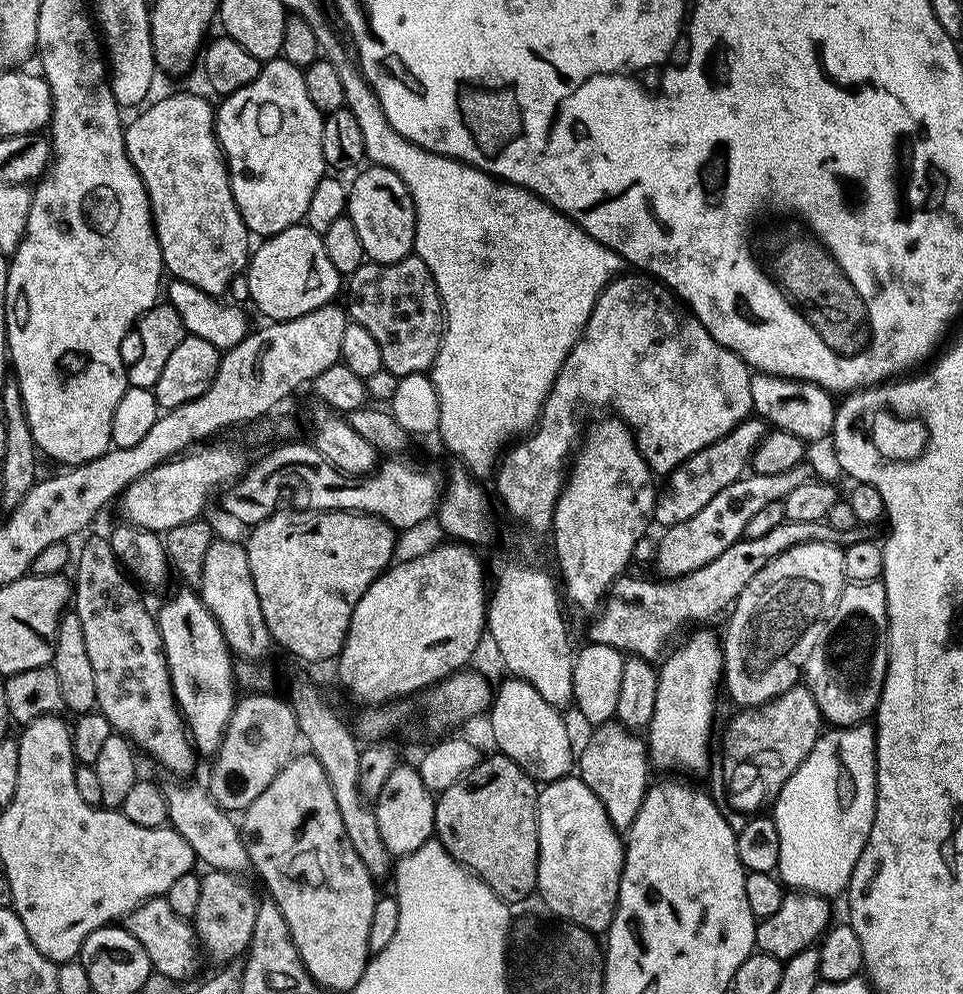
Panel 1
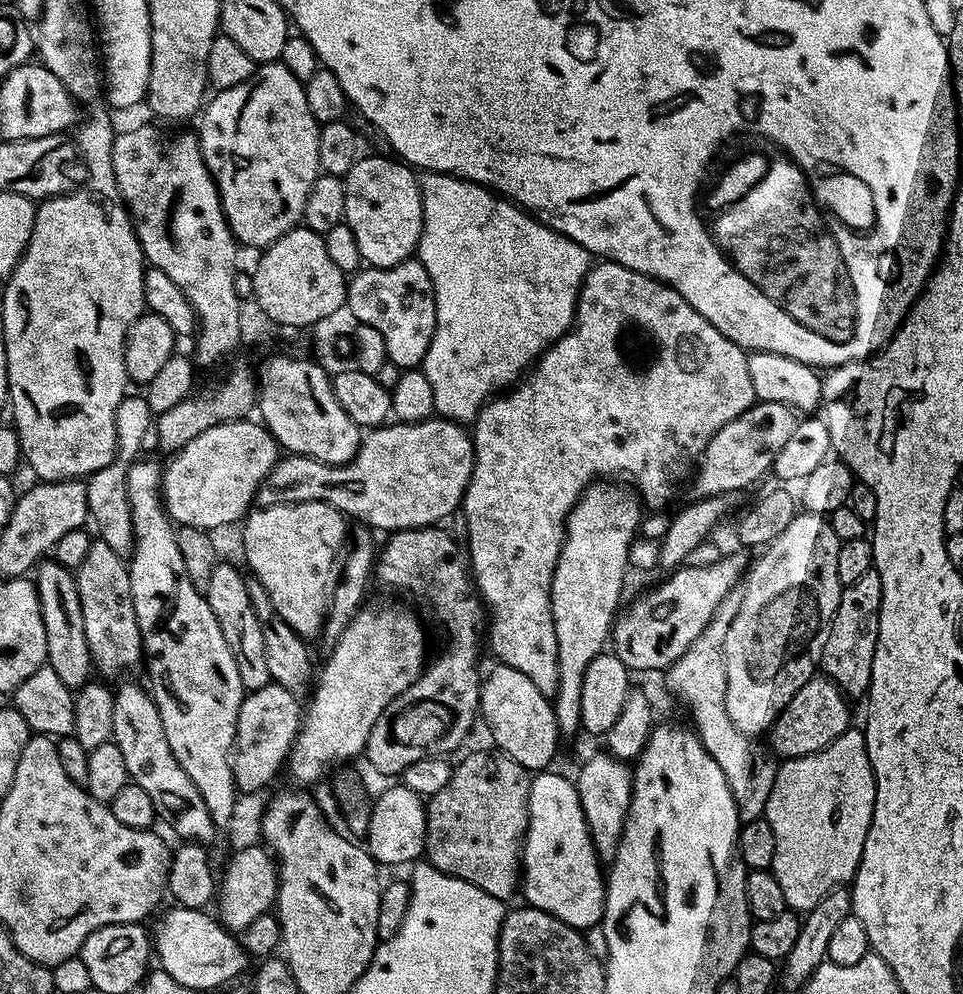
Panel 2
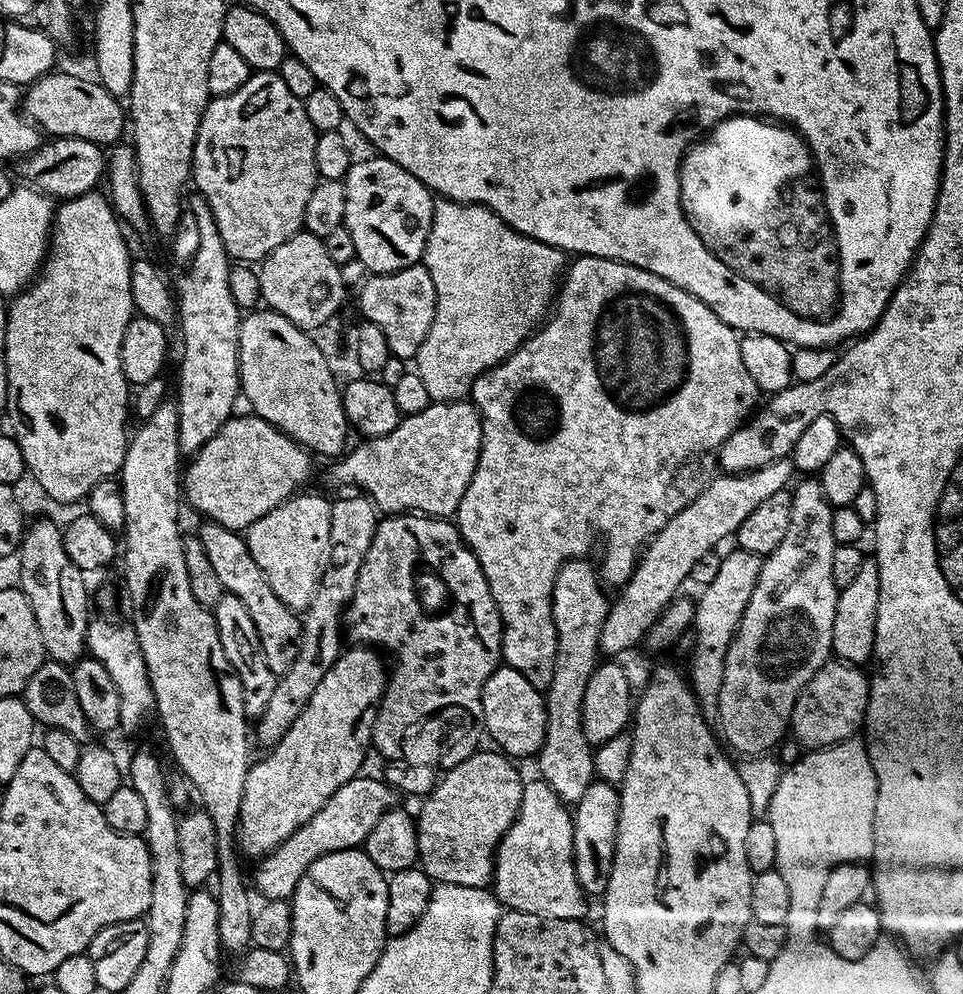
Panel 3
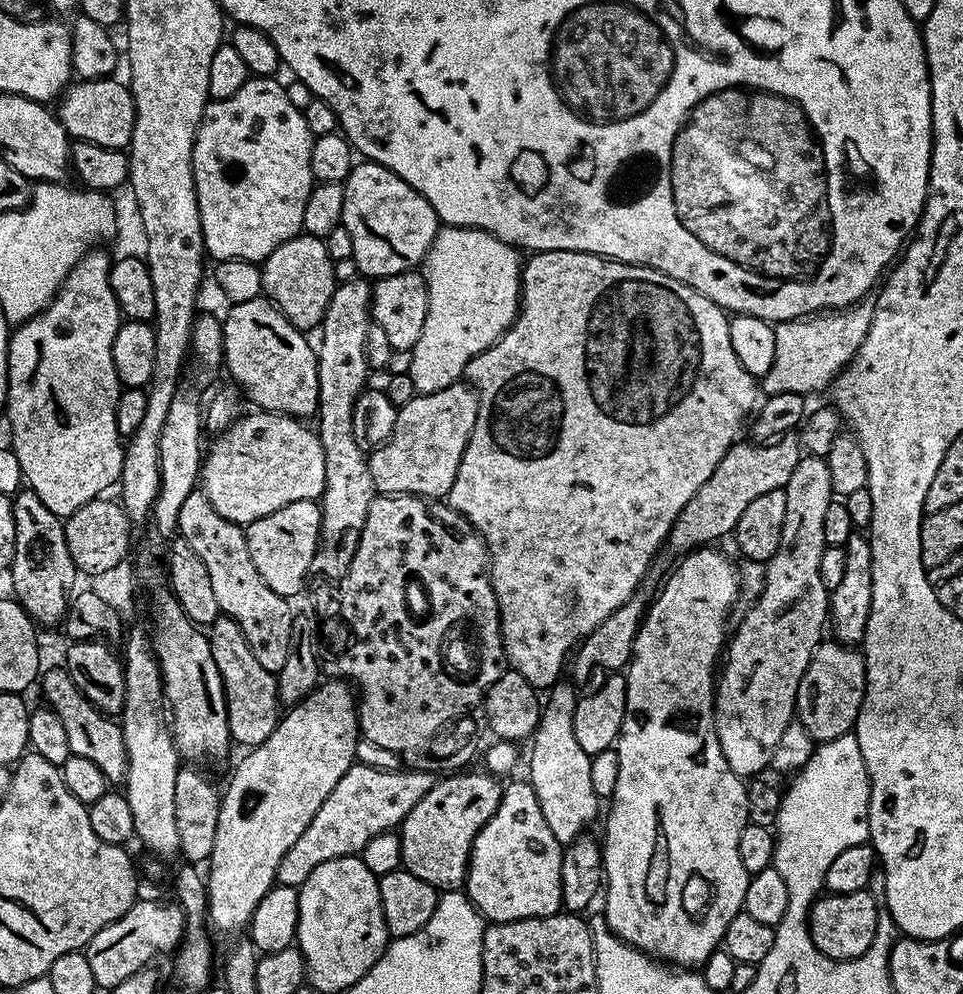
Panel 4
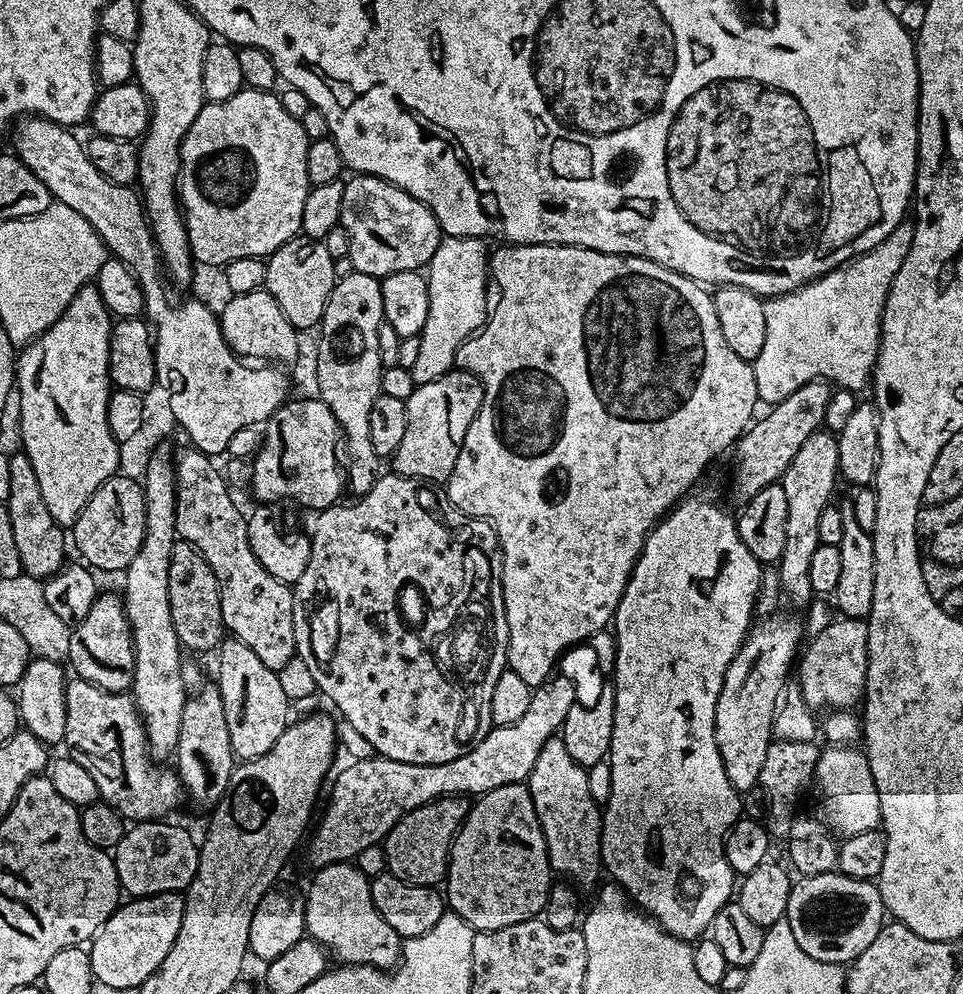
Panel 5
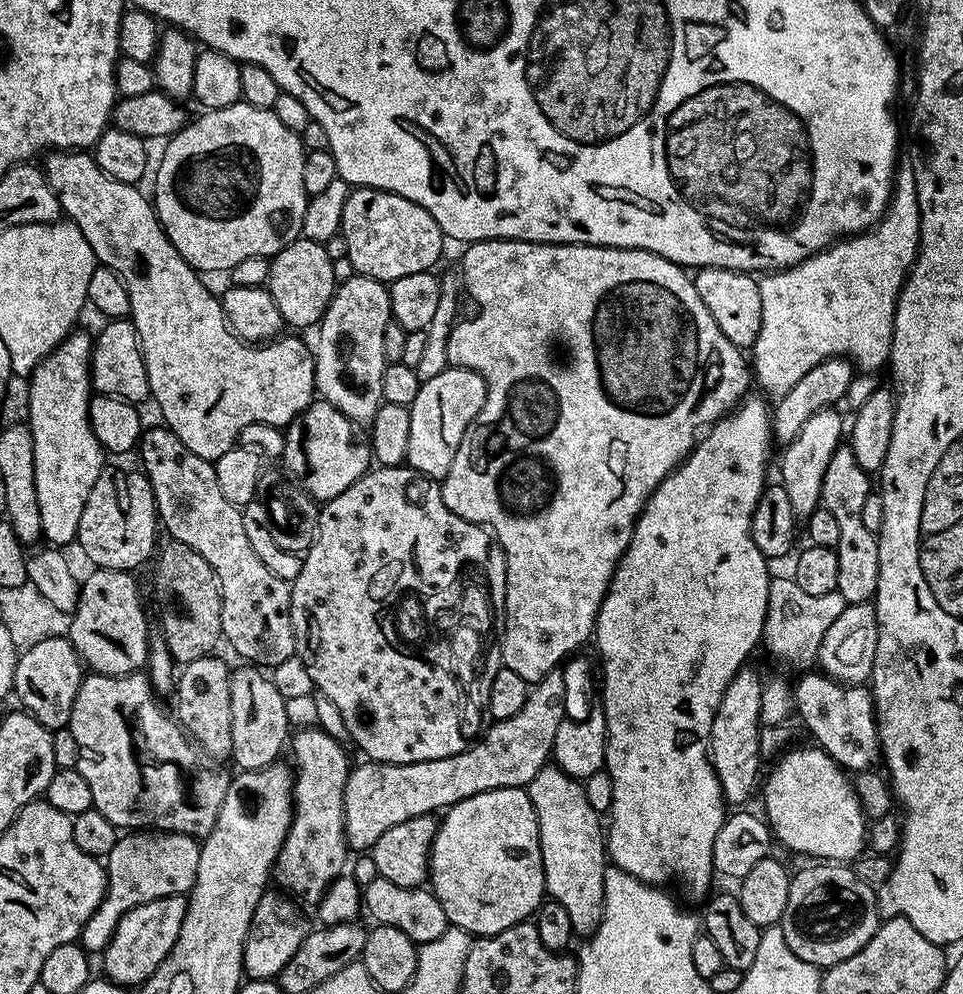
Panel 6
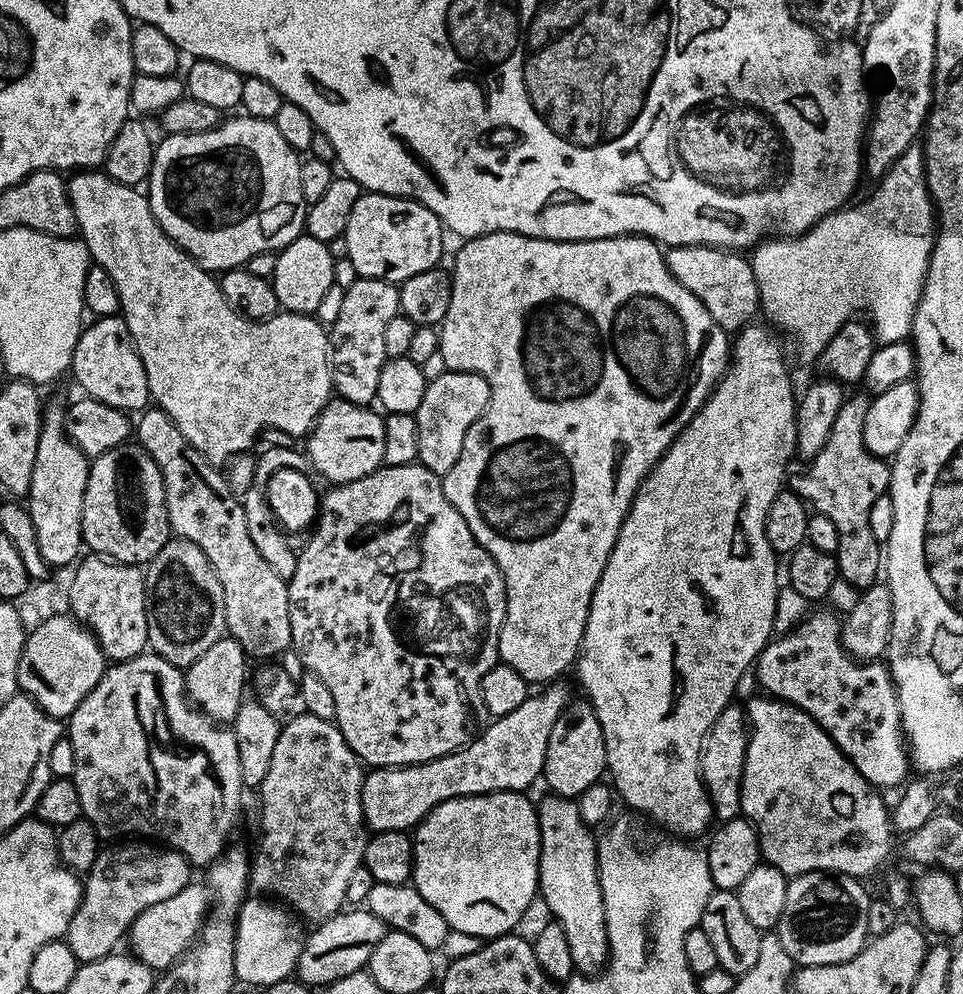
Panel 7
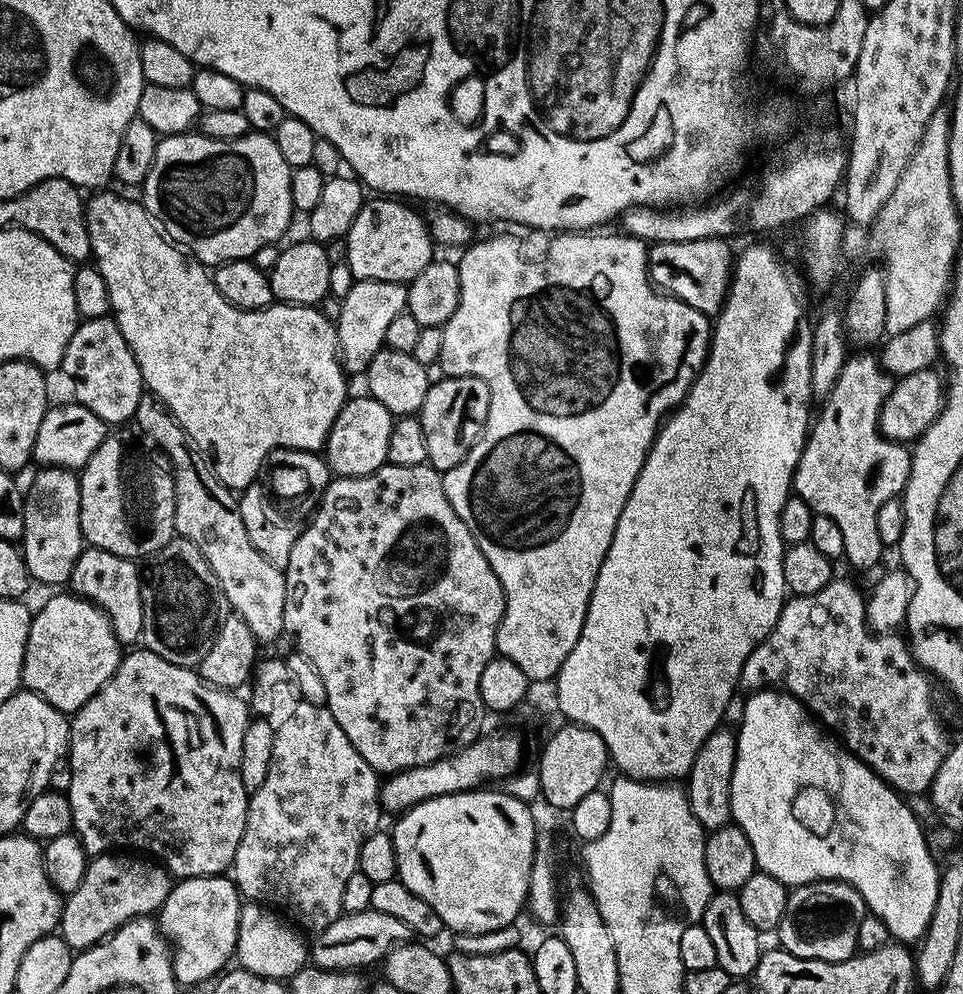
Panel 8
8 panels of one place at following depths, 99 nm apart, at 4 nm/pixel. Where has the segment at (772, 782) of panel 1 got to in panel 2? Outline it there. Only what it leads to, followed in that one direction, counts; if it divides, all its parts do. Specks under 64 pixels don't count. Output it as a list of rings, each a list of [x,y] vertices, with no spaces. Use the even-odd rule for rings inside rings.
[[[817,674],[790,698],[788,705],[780,711],[780,717],[775,720],[770,729],[772,748],[780,758],[795,758],[809,756],[821,752],[826,746],[835,742],[850,726],[848,720],[849,701],[838,697],[838,689],[833,680],[823,674]]]

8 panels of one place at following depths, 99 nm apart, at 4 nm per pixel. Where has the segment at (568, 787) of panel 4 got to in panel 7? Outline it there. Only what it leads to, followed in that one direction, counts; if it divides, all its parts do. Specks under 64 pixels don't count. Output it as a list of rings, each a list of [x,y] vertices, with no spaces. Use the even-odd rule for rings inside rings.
[[[548,794],[544,801],[539,801],[536,817],[540,827],[540,886],[539,899],[544,899],[546,907],[552,911],[551,919],[562,926],[566,934],[566,943],[570,945],[570,958],[574,958],[574,969],[584,976],[605,971],[609,963],[608,938],[606,926],[606,906],[602,898],[600,885],[600,853],[597,837],[592,837],[593,829],[582,820],[575,799],[567,796]]]

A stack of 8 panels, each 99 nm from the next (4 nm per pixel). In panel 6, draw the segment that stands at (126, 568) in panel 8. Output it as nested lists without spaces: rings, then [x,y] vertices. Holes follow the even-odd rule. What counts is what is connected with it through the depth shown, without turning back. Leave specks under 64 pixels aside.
[[[97,568],[96,572],[91,575],[89,579],[81,583],[80,586],[80,601],[76,607],[76,611],[71,613],[72,625],[69,628],[69,632],[66,635],[67,639],[71,640],[72,645],[76,648],[77,654],[80,656],[81,661],[85,665],[88,664],[93,673],[101,676],[129,676],[131,672],[139,672],[148,663],[148,641],[150,639],[150,631],[148,632],[148,616],[144,613],[144,604],[140,601],[140,588],[136,585],[136,580],[131,571],[123,572],[117,568]]]

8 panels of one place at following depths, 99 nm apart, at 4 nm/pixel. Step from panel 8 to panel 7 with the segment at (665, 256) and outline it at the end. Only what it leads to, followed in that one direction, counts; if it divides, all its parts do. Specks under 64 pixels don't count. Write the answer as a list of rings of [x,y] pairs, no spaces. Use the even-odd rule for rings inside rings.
[[[705,244],[668,248],[666,252],[670,274],[674,274],[674,278],[682,282],[682,286],[686,286],[686,290],[690,290],[690,294],[694,294],[694,298],[698,298],[698,302],[706,306],[706,310],[710,310],[710,318],[714,318],[714,322],[718,322],[718,326],[722,326],[729,334],[739,332],[755,317],[752,315],[760,308],[760,295],[754,278],[754,270],[751,263],[745,257],[743,260],[740,256],[743,255],[739,251],[727,248],[708,248]]]

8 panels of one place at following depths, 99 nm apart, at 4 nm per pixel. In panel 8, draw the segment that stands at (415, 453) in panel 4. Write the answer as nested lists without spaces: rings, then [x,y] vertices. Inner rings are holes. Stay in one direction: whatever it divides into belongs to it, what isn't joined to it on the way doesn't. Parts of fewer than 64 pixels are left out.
[[[448,376],[443,379],[429,387],[426,402],[418,413],[426,434],[428,463],[441,474],[449,472],[466,458],[471,440],[483,423],[489,401],[489,393],[486,393],[484,384],[476,383],[476,376]],[[465,414],[470,414],[470,418],[464,419]]]

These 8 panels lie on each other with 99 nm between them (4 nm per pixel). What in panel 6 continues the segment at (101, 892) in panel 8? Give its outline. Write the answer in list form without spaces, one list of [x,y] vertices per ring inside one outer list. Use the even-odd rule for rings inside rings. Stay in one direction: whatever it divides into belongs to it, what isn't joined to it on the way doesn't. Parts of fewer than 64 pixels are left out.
[[[132,830],[117,839],[114,850],[106,858],[108,888],[104,900],[94,910],[80,932],[79,945],[89,954],[99,953],[102,948],[100,928],[111,930],[124,917],[125,912],[138,903],[136,896],[136,872],[140,875],[140,888],[149,897],[178,896],[191,892],[198,874],[198,858],[201,841],[184,832],[158,832],[155,830]],[[136,852],[140,852],[140,865],[136,868]]]

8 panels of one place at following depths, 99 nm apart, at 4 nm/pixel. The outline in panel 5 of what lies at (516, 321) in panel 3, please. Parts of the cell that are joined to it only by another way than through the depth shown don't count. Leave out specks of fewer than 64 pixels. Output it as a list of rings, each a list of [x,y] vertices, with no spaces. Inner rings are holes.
[[[444,236],[434,258],[426,266],[428,289],[430,290],[430,314],[426,314],[426,326],[419,334],[422,350],[410,369],[416,385],[434,382],[439,376],[453,371],[456,363],[456,352],[475,333],[484,326],[490,315],[490,252],[484,249],[485,241],[475,236]]]

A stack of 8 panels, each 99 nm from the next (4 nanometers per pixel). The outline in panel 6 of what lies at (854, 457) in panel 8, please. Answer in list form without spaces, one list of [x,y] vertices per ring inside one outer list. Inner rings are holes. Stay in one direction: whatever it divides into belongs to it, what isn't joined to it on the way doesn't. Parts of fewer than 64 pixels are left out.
[[[841,446],[830,458],[830,464],[826,466],[826,478],[822,478],[822,494],[820,502],[823,508],[834,514],[838,522],[838,586],[836,591],[842,594],[845,604],[866,604],[876,595],[878,586],[878,546],[880,541],[877,533],[866,530],[862,523],[862,502],[873,491],[874,484],[870,481],[869,473],[858,466],[852,449]]]

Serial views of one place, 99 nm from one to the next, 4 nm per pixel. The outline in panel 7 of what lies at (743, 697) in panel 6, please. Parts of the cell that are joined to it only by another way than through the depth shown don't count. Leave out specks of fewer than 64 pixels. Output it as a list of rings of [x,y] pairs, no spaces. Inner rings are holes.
[[[733,702],[714,718],[710,730],[704,735],[704,744],[700,748],[700,778],[712,803],[712,811],[717,821],[734,820],[741,815],[740,787],[744,777],[744,759],[748,749],[750,725],[746,712],[739,703]]]

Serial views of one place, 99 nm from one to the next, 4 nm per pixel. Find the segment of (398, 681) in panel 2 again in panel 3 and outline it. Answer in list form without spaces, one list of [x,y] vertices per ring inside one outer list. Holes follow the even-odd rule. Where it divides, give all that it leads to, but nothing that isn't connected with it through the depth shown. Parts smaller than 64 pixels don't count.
[[[352,646],[341,651],[340,657],[326,670],[326,678],[318,682],[314,694],[306,702],[302,714],[294,718],[294,726],[282,734],[278,743],[267,749],[268,757],[251,765],[244,782],[244,793],[240,803],[240,824],[236,828],[238,848],[245,857],[259,858],[272,852],[294,830],[298,830],[346,782],[361,775],[364,755],[372,744],[372,728],[376,725],[376,709],[380,706],[380,699],[384,696],[386,687],[386,660],[375,647]]]

